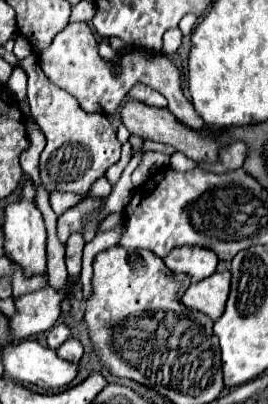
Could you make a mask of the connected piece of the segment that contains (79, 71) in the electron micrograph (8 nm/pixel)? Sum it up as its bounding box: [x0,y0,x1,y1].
[39,22,203,130]

